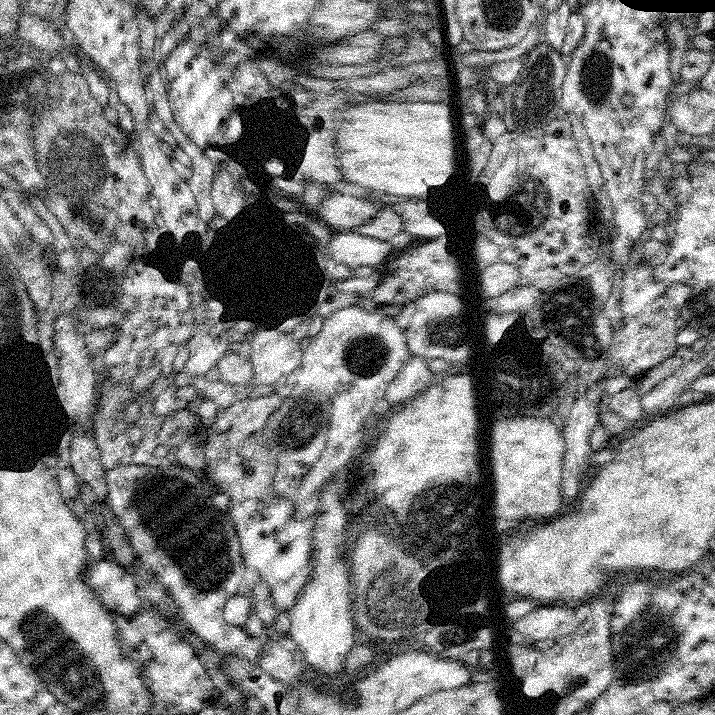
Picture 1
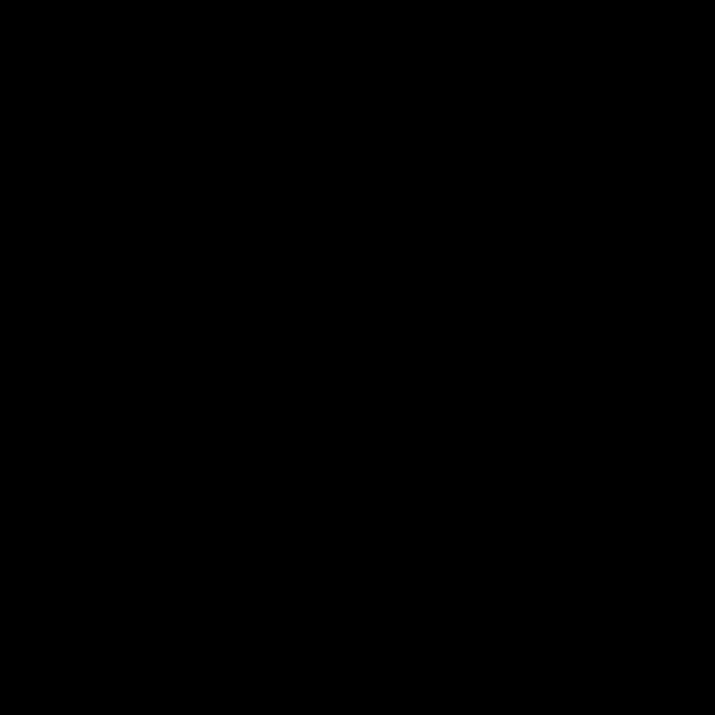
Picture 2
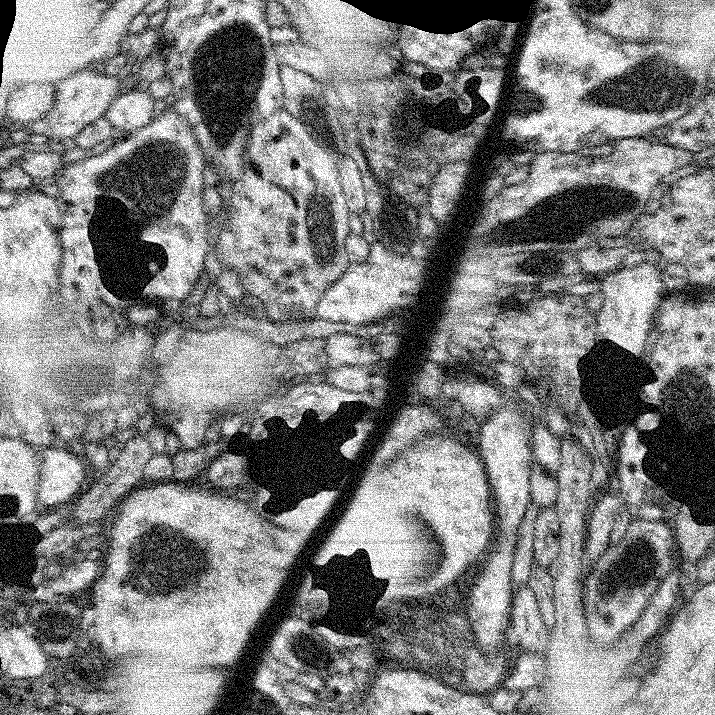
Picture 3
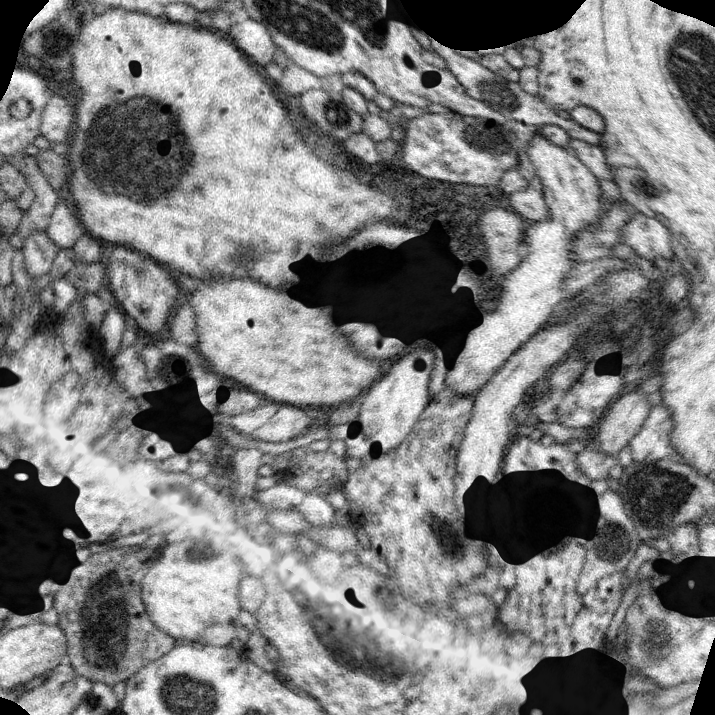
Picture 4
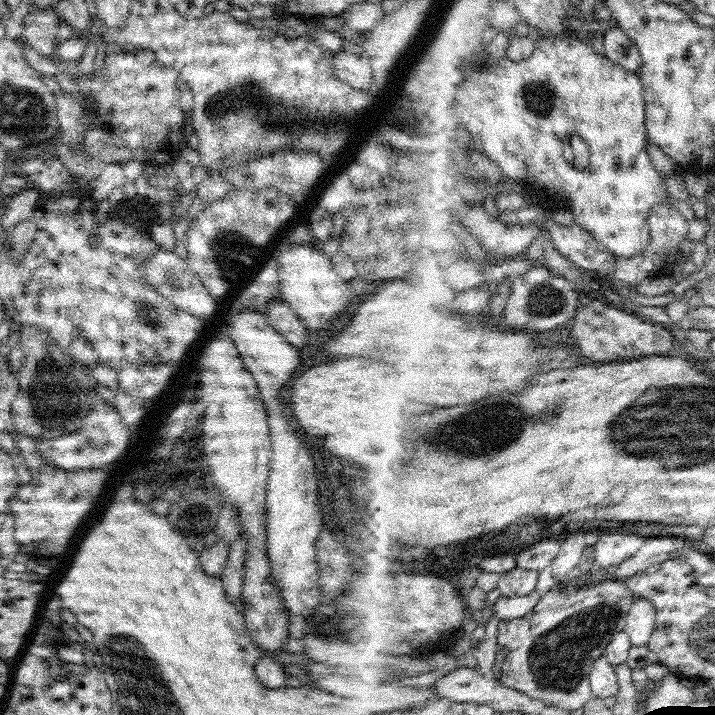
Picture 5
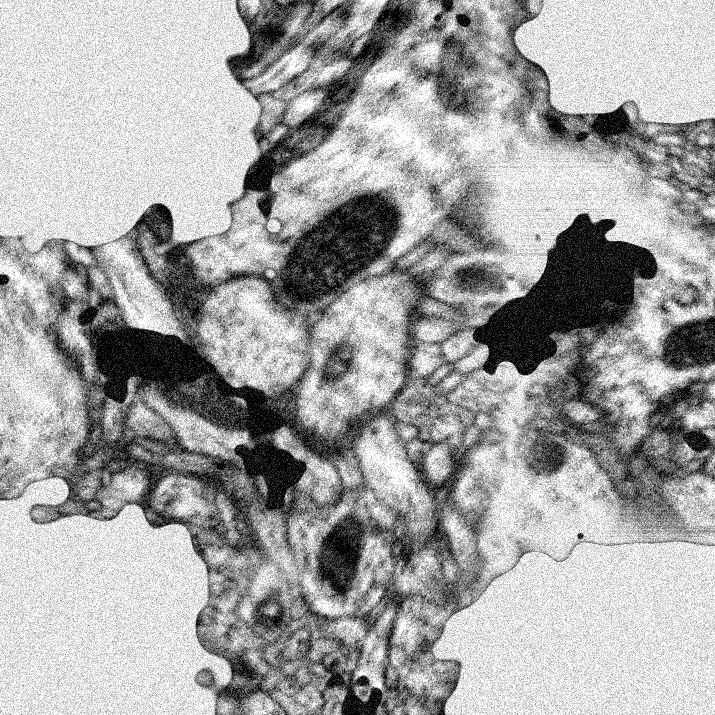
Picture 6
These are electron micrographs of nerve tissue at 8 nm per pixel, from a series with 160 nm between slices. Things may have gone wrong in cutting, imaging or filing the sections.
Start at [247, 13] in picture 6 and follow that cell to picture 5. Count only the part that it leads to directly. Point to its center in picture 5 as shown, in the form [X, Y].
[603, 681]

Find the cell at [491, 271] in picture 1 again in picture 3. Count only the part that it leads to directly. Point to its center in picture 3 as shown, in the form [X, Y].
[351, 350]

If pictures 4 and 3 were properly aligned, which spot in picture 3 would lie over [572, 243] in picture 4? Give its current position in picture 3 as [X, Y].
[541, 664]

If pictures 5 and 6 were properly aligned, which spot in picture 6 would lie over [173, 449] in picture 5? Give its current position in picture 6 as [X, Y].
[159, 420]

